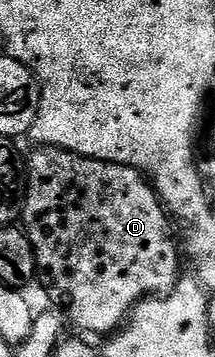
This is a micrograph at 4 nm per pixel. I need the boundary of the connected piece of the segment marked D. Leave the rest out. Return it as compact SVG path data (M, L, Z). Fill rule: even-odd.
M39 147L38 149L35 149L35 152L33 152L32 155L28 157L28 159L26 156L25 194L23 196L23 205L21 208L21 227L22 230L26 231L27 236L29 237L29 241L33 245L33 253L35 254L35 265L37 268L38 278L41 280L41 283L43 279L44 289L47 290L48 293L51 294L52 297L60 303L60 305L58 304L58 306L62 308L62 310L65 312L66 318L69 320L70 326L72 323L73 326L80 327L81 330L88 331L88 333L91 335L103 335L102 337L110 336L112 333L118 331L119 328L127 322L131 312L134 311L135 306L143 302L143 300L148 297L158 297L170 291L171 288L179 282L181 278L181 272L179 272L179 251L181 255L181 247L180 244L179 247L177 244L175 244L175 239L173 236L171 236L170 222L172 223L172 220L169 218L168 212L165 210L159 196L155 194L154 186L152 186L152 184L148 182L142 171L137 171L133 167L126 167L125 165L121 165L120 163L106 163L105 161L101 161L100 159L86 159L84 155L78 155L77 153L73 153L72 151L62 151L60 147Z

